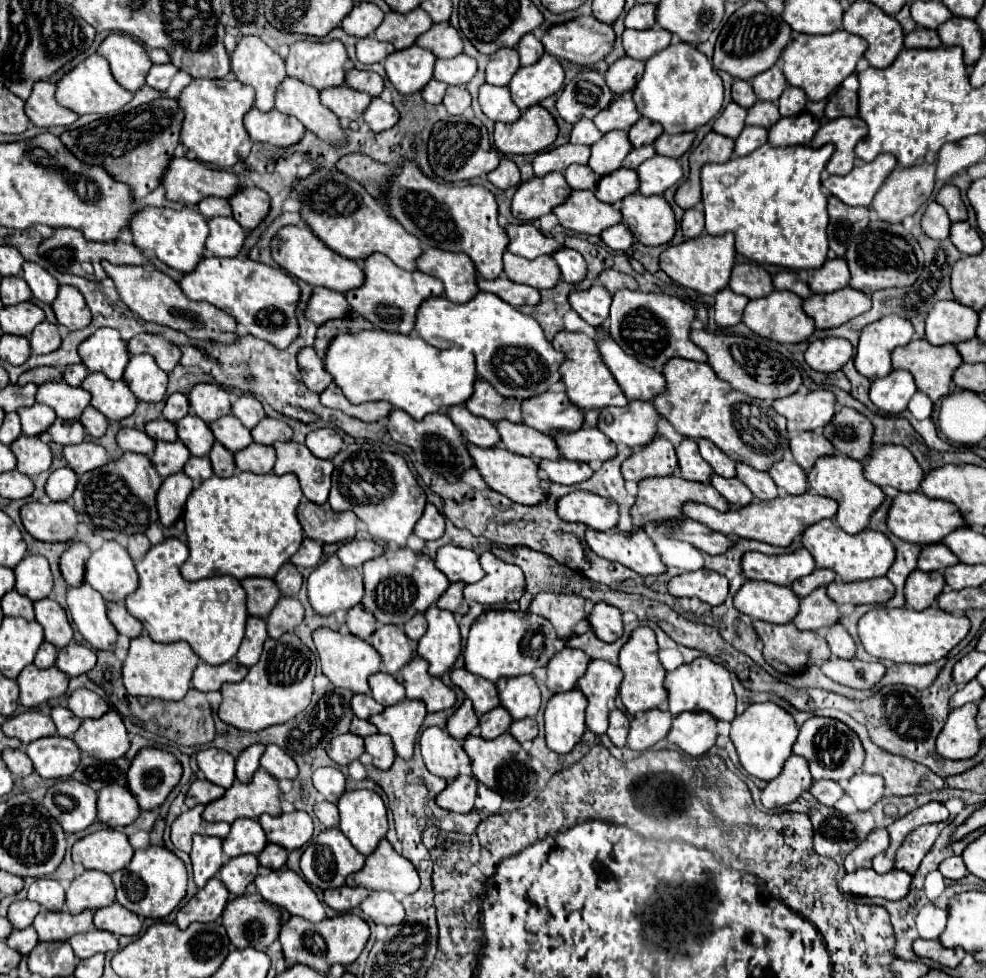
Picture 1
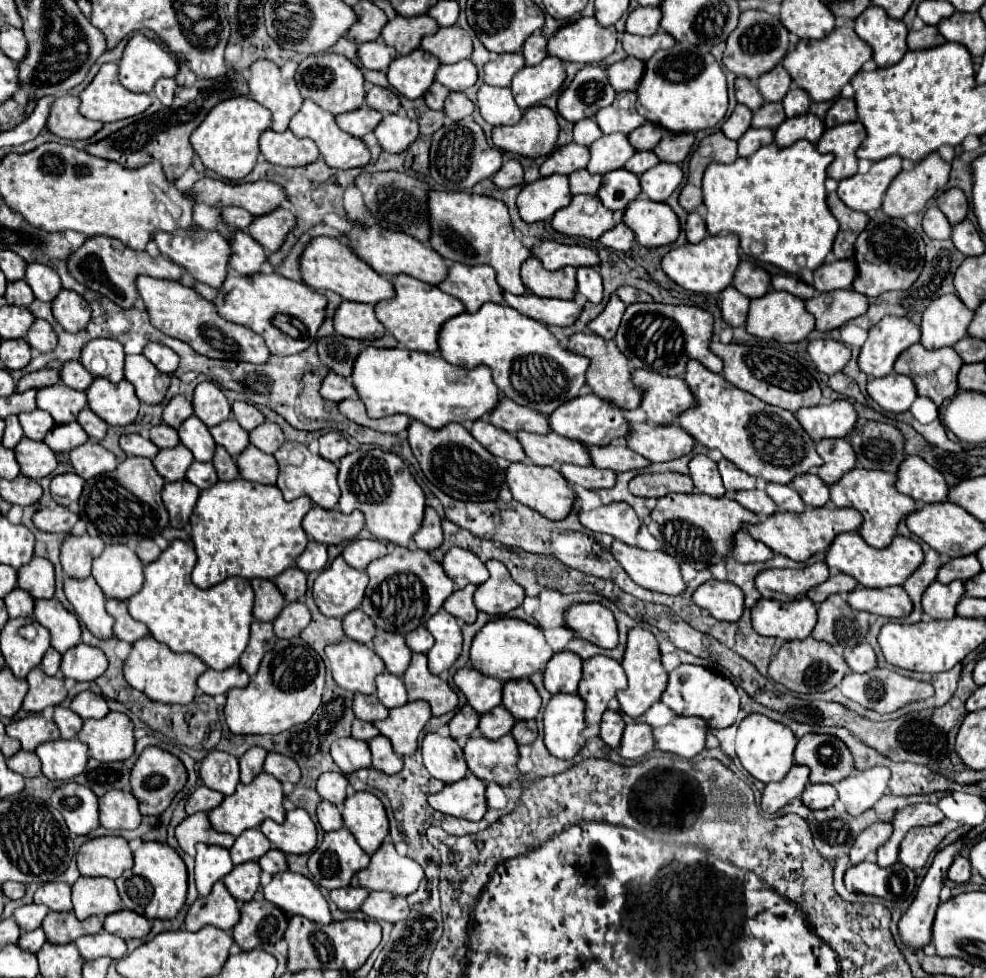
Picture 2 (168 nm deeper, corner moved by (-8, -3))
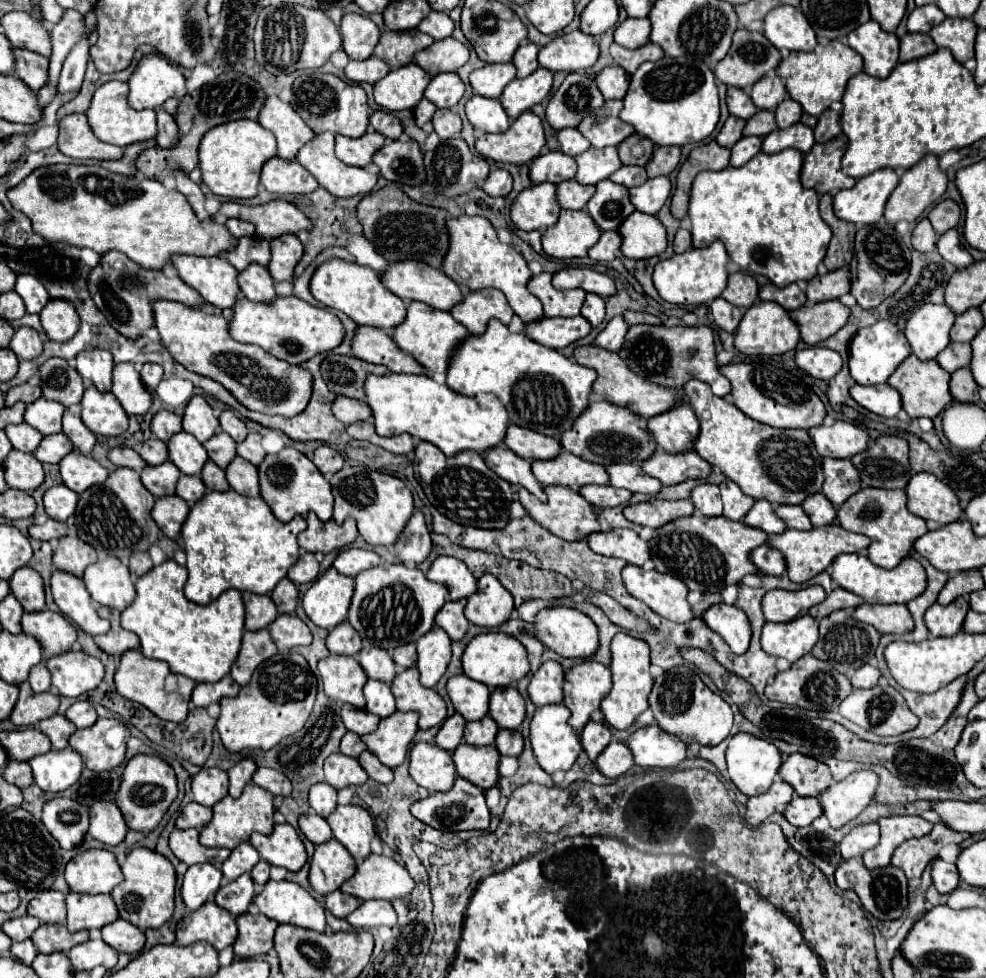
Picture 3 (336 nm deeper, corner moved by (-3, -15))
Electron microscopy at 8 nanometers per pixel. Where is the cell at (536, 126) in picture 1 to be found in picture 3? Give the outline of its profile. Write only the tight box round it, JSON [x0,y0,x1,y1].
[476,111,546,165]

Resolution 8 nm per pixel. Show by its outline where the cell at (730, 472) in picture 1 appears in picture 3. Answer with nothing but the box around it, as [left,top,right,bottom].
[720,479,754,521]

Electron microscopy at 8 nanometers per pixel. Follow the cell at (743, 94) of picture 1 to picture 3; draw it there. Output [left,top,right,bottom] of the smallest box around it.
[726,87,756,119]

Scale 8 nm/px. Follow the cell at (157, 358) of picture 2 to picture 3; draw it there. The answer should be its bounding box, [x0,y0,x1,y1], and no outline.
[140,363,164,391]

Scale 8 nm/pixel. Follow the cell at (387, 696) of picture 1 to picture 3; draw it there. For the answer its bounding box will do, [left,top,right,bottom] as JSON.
[364,681,396,717]

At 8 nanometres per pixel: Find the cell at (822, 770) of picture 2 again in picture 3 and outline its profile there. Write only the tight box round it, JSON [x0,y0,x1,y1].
[778,753,832,797]

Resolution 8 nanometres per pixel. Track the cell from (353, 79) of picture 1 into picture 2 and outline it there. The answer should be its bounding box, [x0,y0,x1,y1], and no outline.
[367,87,399,113]

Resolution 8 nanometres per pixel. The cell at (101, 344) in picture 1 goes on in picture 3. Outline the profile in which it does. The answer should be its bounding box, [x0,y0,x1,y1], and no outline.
[76,349,112,393]

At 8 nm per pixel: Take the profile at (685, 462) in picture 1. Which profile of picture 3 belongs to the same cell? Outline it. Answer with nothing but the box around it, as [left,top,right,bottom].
[690,483,722,517]

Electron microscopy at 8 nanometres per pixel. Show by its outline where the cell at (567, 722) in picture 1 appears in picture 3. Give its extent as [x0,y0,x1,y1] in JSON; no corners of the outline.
[530,703,582,773]

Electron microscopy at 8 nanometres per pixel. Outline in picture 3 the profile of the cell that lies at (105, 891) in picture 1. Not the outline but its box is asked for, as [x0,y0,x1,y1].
[66,893,118,933]

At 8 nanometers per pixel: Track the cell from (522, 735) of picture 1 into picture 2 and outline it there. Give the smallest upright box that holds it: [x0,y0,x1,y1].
[511,721,537,745]

